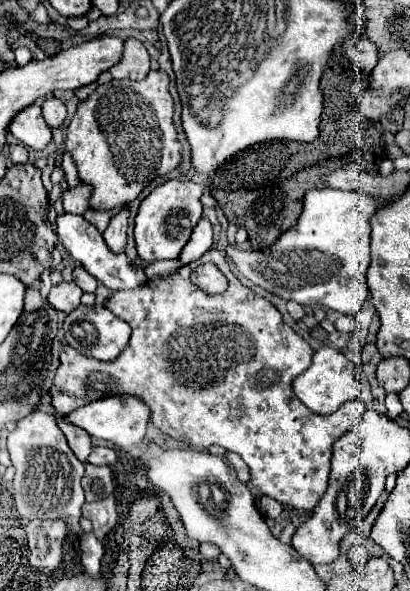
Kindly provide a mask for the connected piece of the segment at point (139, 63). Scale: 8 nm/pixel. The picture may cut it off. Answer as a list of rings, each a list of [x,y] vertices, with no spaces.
[[[126,39],[122,61],[110,69],[112,77],[140,81],[148,75],[148,71],[150,71],[150,55],[146,47],[138,39]]]

